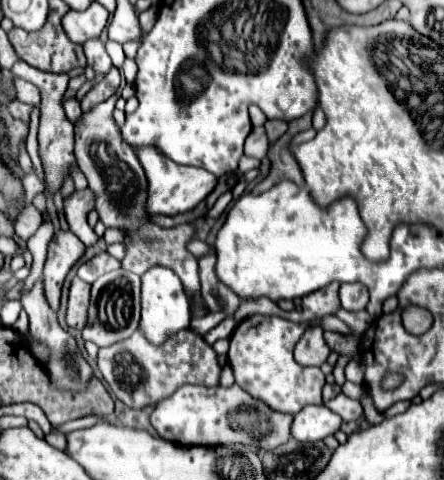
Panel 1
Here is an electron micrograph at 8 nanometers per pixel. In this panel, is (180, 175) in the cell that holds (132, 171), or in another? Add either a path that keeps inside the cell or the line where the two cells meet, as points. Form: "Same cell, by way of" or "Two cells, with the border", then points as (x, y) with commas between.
Two cells, with the border (136, 149), (137, 156), (141, 161), (141, 166), (143, 166), (143, 168), (145, 169), (145, 174), (148, 176), (148, 211), (151, 215)

